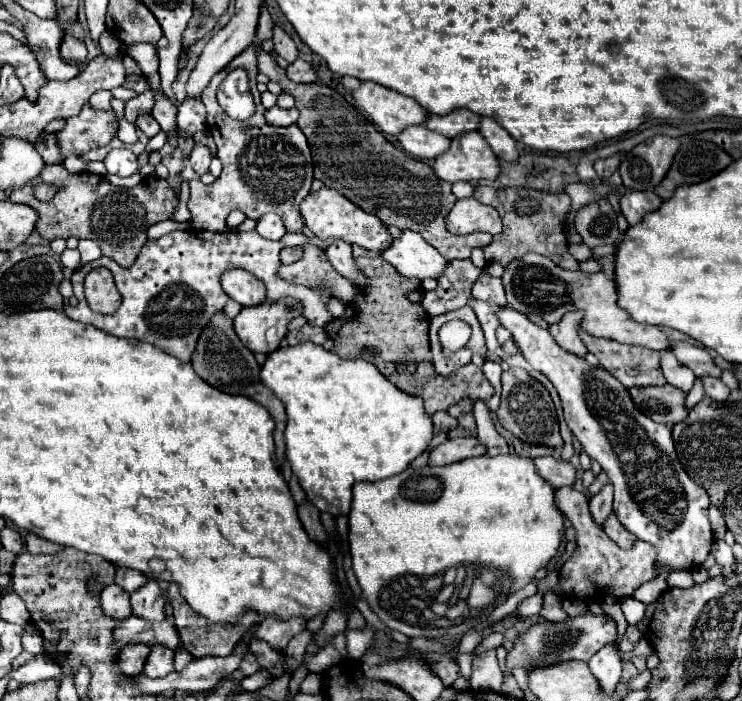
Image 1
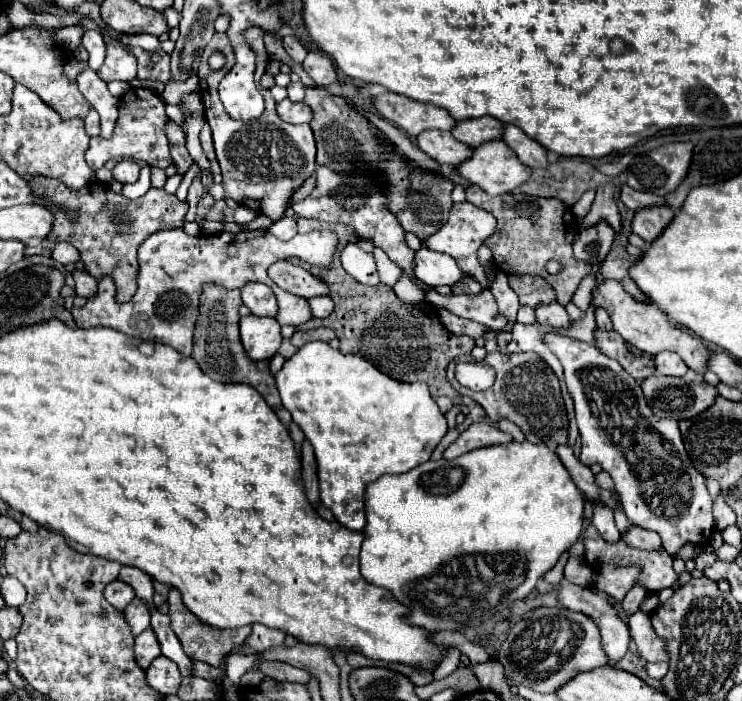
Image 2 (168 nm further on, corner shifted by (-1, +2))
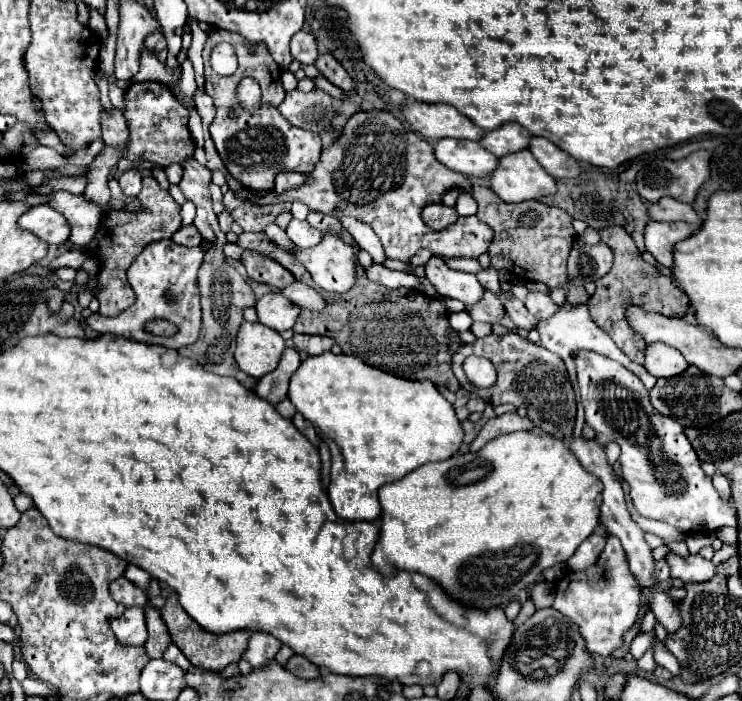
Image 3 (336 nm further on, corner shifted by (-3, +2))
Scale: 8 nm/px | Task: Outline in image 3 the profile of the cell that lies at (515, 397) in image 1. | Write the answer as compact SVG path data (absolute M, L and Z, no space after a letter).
M508 332L504 336L484 336L484 338L476 338L476 342L472 344L464 344L460 346L460 350L456 352L456 356L482 356L488 358L494 368L496 368L496 384L488 390L476 390L468 378L462 372L462 366L458 362L452 364L452 370L456 374L456 378L460 380L460 386L476 392L480 398L484 398L492 404L512 404L512 406L526 406L530 420L534 422L536 428L540 428L542 432L548 432L556 438L562 438L566 444L572 440L572 428L574 428L574 416L576 416L576 400L574 400L574 390L566 372L564 362L558 358L558 354L552 354L550 350L532 344L530 340L526 340L520 334Z

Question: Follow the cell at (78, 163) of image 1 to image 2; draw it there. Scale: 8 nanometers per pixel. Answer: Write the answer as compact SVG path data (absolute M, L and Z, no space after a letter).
M130 88L122 98L120 98L120 118L116 122L114 134L110 140L102 140L100 136L90 138L90 146L86 150L86 162L92 170L98 170L112 158L132 158L132 160L142 160L150 166L166 168L172 164L170 150L168 150L168 140L164 136L164 124L168 116L164 112L164 102L154 90L148 88Z

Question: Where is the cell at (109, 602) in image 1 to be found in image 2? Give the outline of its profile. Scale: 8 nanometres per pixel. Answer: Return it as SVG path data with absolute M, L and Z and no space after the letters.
M114 580L114 582L110 582L110 584L106 586L104 596L106 596L106 600L108 600L116 610L122 612L122 610L132 602L132 598L134 598L134 590L132 590L126 582L122 582L122 580Z

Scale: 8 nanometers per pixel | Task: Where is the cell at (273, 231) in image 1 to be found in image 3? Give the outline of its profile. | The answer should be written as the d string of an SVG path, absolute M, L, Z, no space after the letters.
M292 220L290 226L286 228L286 234L298 248L312 248L322 238L320 230L312 228L308 222L300 222L300 220Z

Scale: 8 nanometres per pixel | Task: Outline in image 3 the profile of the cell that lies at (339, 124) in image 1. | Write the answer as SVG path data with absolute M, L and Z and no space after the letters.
M430 204L430 206L424 208L422 218L424 218L424 222L426 222L432 230L440 232L440 230L448 228L450 224L454 224L460 216L458 216L458 212L456 212L454 208L448 208L448 206L444 206L444 204Z

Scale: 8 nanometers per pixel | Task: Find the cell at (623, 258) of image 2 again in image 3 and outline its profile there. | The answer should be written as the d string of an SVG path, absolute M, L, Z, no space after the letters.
M610 226L610 228L600 230L600 236L602 236L602 242L608 244L614 252L614 266L604 278L596 280L596 292L588 300L590 316L632 362L642 364L644 362L644 340L628 326L626 308L640 306L646 312L658 312L668 318L682 318L688 314L690 302L688 302L688 296L668 276L660 274L654 266L644 262L634 240L626 234L624 228Z

